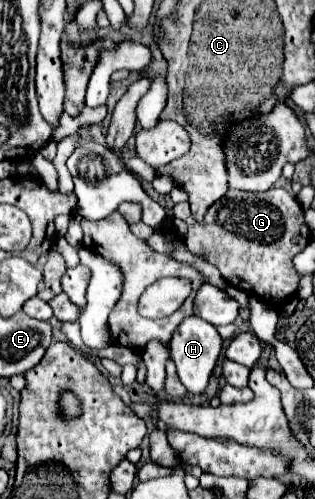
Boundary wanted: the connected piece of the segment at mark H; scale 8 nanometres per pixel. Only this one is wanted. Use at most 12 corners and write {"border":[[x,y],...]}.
{"border":[[188,316],[170,340],[180,382],[202,394],[222,350],[212,324]]}

